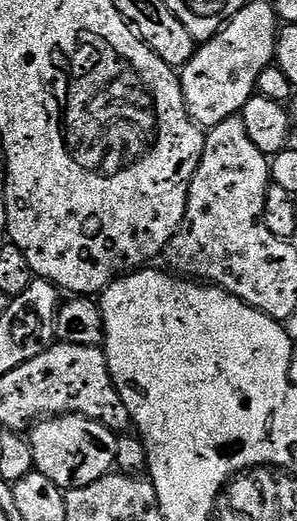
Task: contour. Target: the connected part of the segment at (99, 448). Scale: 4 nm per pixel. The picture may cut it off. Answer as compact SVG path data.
M86 416L43 418L29 429L28 439L35 469L44 474L44 478L56 482L60 489L92 486L92 482L115 471L119 437L100 422Z

